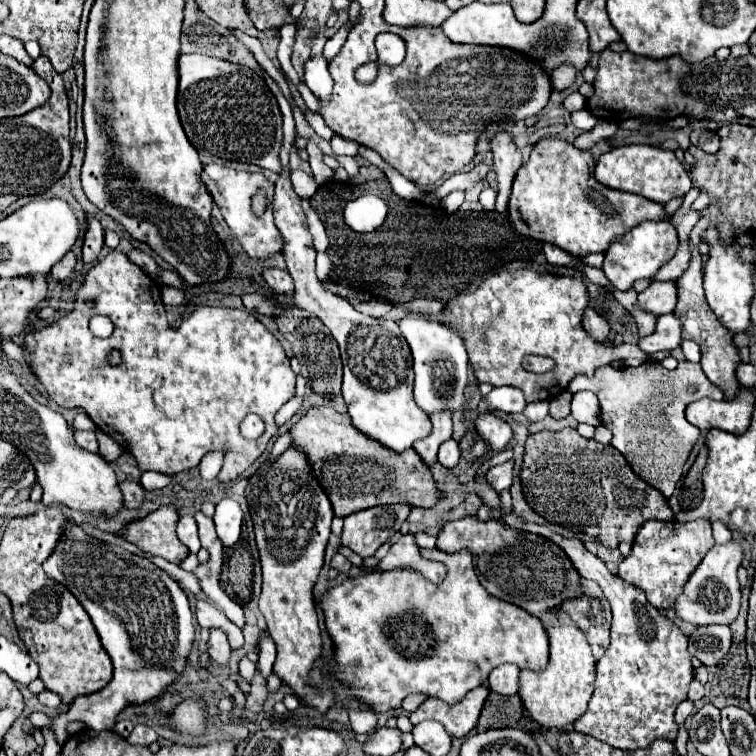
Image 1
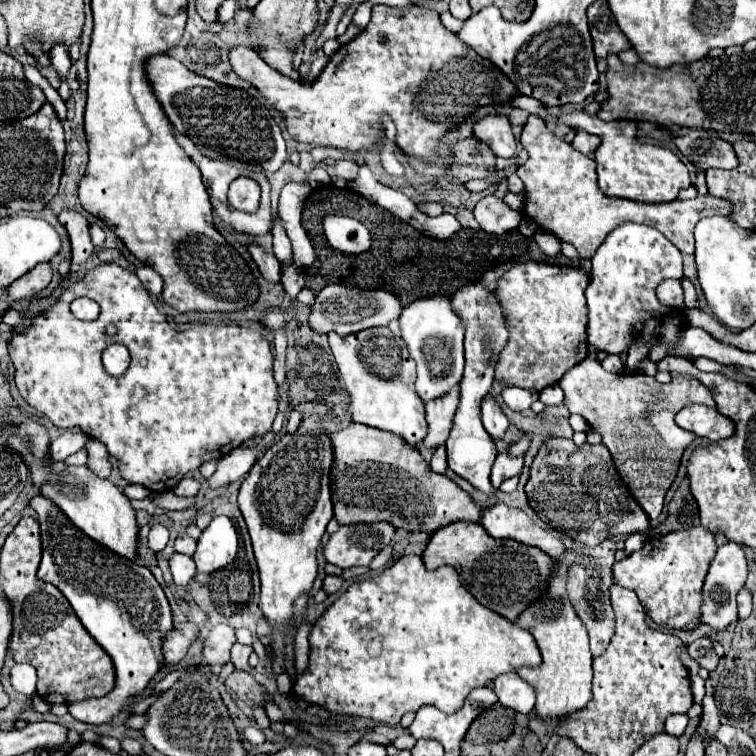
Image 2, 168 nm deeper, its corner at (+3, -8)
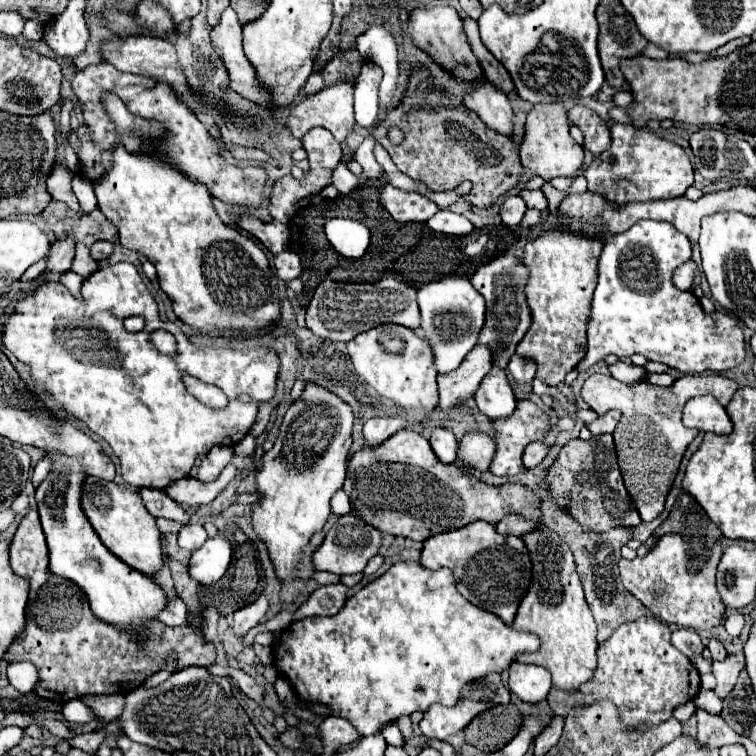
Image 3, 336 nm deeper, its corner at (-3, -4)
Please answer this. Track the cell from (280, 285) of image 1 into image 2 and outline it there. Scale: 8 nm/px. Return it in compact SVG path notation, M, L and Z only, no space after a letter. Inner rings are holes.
M254 240L248 242L248 250L250 250L254 262L258 264L262 276L270 282L280 282L280 262L278 262L278 258L274 254L266 252L262 246L258 246Z

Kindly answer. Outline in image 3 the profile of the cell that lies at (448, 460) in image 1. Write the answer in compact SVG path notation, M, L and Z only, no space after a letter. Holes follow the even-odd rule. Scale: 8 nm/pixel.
M438 428L432 432L430 438L430 446L436 452L438 460L442 460L444 464L452 464L456 460L456 450L458 450L458 442L454 438L454 434L446 428Z

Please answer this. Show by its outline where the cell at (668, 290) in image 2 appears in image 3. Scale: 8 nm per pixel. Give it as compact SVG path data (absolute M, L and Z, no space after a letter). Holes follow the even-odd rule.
M690 260L686 264L682 264L680 268L674 270L674 276L672 276L672 282L678 290L692 290L700 284L700 278L698 278L698 268L696 264Z

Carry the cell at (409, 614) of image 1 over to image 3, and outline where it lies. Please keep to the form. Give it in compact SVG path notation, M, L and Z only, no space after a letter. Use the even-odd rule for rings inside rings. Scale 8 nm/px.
M410 560L410 562L398 562L398 564L394 564L380 578L376 578L370 584L366 584L360 592L356 592L352 598L348 598L348 602L344 604L344 608L336 616L312 616L312 618L304 618L304 620L292 622L288 626L288 630L284 630L282 636L278 638L278 642L276 642L276 646L274 646L272 652L274 652L276 668L282 674L288 676L288 680L292 682L296 694L300 696L300 700L328 704L332 708L334 716L346 718L360 732L360 736L366 736L366 734L376 734L384 724L396 720L398 716L410 716L412 712L424 712L428 706L432 706L436 702L442 704L442 706L454 706L460 700L460 692L462 692L464 684L470 684L474 680L482 680L484 676L488 676L492 672L502 674L504 670L510 668L510 664L516 660L518 654L522 654L522 652L536 652L538 648L540 648L538 636L534 636L532 632L518 632L512 626L508 626L502 620L498 620L494 614L490 614L490 612L486 612L486 610L470 604L458 592L454 574L448 568L440 568L440 570L432 572L432 570L422 568L420 562Z

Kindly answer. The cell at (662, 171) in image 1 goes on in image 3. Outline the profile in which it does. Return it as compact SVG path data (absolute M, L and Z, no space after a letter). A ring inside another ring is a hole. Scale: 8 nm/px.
M612 124L612 146L596 156L592 164L582 170L588 180L588 188L600 192L616 204L626 202L648 202L648 200L666 200L684 196L688 186L694 182L692 164L682 146L658 138L646 128L634 128L632 124Z

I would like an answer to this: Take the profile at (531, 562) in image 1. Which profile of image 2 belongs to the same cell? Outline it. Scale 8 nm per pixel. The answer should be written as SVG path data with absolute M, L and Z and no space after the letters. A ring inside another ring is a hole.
M454 522L432 534L426 550L422 552L422 562L428 570L440 568L444 564L458 570L462 586L486 608L514 622L520 612L532 604L542 588L550 580L552 558L540 548L526 546L516 540L496 540L478 522Z

